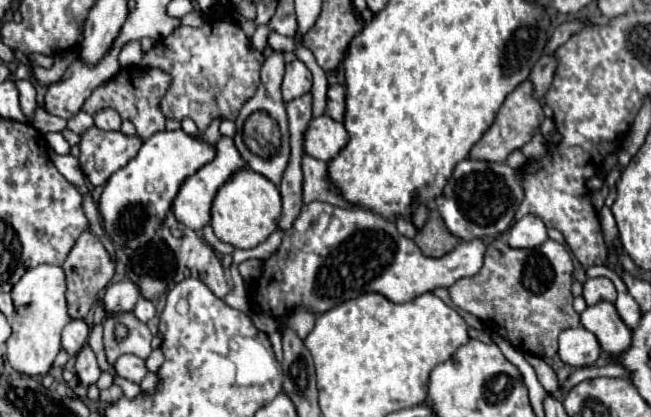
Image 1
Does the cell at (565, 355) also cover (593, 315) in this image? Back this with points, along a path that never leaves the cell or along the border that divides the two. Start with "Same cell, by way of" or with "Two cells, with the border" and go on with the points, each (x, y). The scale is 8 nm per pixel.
Two cells, with the border (581, 325), (584, 326), (586, 330), (592, 332), (594, 336), (596, 336), (598, 342), (600, 343), (601, 351), (603, 354)

